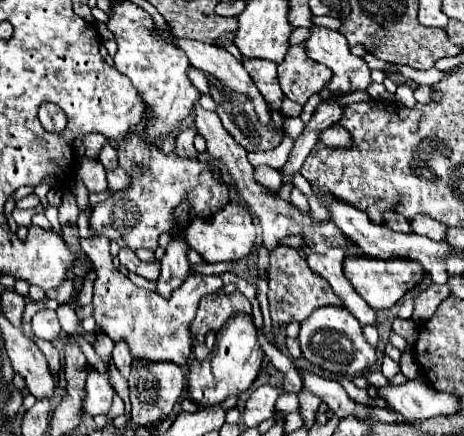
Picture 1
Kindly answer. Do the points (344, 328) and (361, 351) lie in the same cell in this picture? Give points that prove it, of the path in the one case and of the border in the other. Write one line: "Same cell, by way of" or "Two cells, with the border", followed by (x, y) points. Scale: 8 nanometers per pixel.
Same cell, by way of (358, 343)

